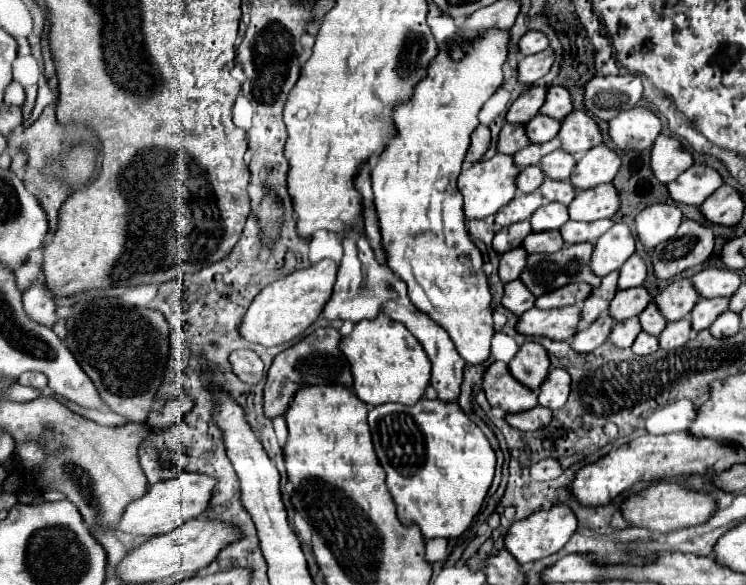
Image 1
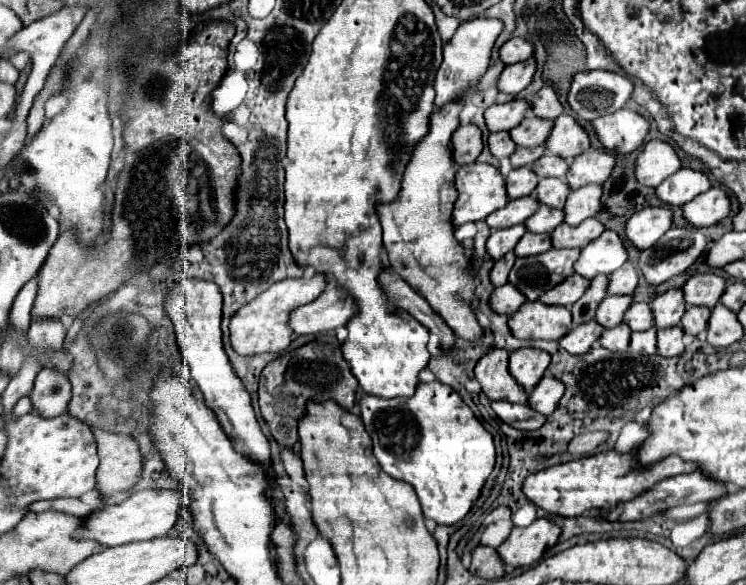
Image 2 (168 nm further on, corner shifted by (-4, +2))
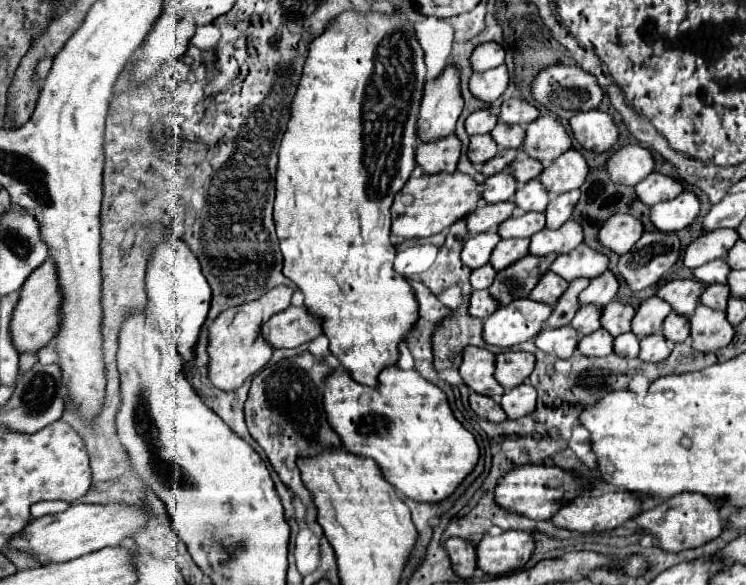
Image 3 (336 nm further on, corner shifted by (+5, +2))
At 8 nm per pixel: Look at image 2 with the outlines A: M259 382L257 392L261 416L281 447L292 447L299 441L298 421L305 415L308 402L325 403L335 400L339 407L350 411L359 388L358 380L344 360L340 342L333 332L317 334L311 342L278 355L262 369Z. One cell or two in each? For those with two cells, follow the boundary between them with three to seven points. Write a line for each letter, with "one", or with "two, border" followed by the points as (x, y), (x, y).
A: one

